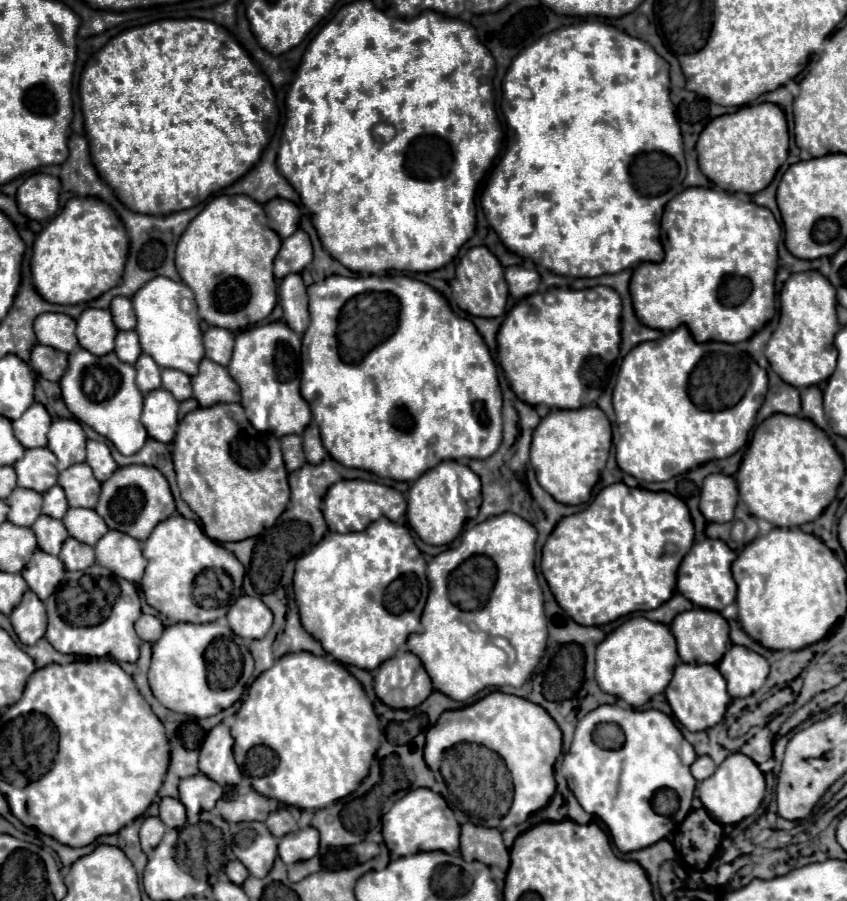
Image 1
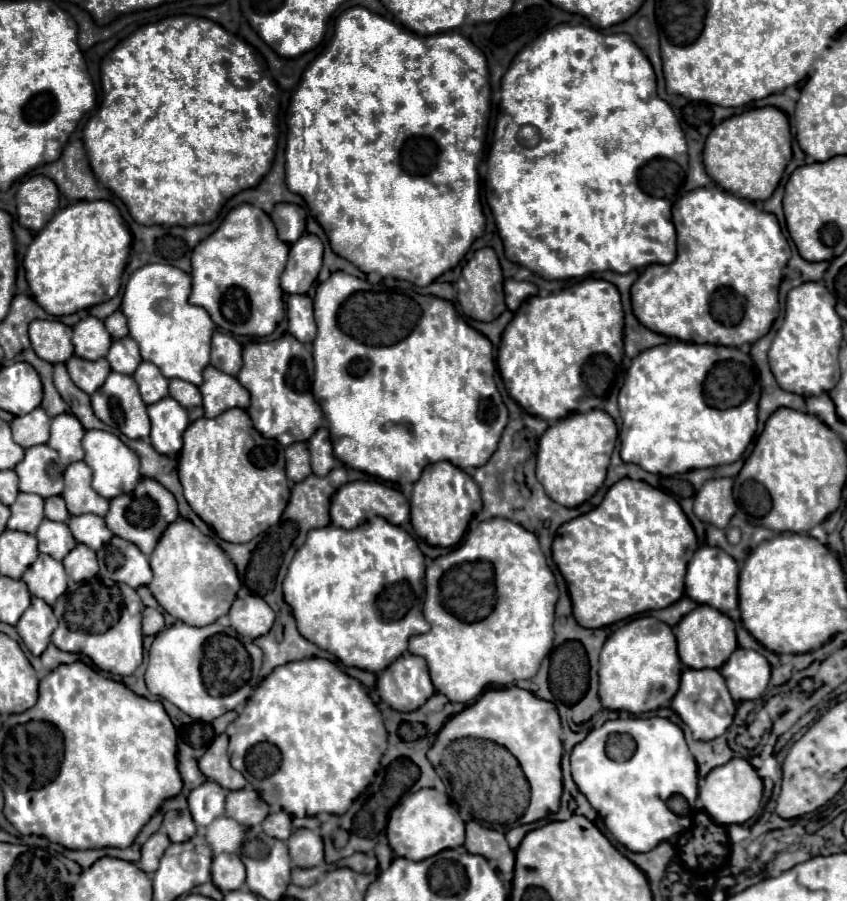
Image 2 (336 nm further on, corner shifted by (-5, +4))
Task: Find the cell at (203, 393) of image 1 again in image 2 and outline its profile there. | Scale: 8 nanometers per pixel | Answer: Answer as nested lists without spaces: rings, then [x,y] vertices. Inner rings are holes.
[[[213,366],[205,368],[199,390],[203,394],[205,418],[215,418],[229,408],[249,408],[249,392],[241,388],[239,380]]]

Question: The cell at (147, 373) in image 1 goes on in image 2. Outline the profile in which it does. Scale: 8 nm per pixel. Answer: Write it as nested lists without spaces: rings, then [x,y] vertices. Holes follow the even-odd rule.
[[[141,362],[133,378],[137,380],[137,386],[145,404],[155,404],[157,400],[167,396],[169,380],[159,372],[159,368],[153,362]]]

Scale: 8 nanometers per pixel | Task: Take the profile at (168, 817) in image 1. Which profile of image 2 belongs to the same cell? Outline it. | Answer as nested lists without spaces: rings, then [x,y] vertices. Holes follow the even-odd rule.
[[[175,810],[167,812],[163,818],[163,828],[171,842],[185,842],[197,832],[197,826],[193,824],[193,818],[187,810],[185,812],[175,812]]]

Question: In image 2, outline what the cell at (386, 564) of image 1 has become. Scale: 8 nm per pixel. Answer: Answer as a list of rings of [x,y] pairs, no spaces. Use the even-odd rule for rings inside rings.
[[[375,516],[353,530],[325,526],[309,532],[305,544],[289,564],[283,580],[283,596],[293,610],[303,638],[317,644],[321,650],[327,650],[345,666],[377,674],[407,650],[411,636],[429,632],[429,624],[423,618],[423,576],[425,556],[413,536],[407,530],[389,524],[385,518]]]

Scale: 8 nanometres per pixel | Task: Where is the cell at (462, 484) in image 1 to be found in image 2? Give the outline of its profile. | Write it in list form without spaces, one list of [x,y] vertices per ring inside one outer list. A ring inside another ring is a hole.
[[[441,462],[441,464],[429,464],[425,468],[425,472],[421,474],[421,478],[415,482],[413,486],[413,494],[410,498],[410,519],[413,524],[413,530],[419,538],[425,538],[427,544],[431,546],[449,546],[458,545],[463,539],[470,520],[482,508],[480,491],[471,476],[463,472],[461,468],[455,468],[449,462]]]

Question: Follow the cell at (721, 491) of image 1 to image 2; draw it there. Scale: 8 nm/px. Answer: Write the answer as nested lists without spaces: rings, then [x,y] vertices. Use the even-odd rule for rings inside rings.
[[[731,478],[707,480],[695,496],[695,506],[693,506],[695,516],[717,528],[727,528],[731,516],[737,510],[731,486],[733,486]]]

